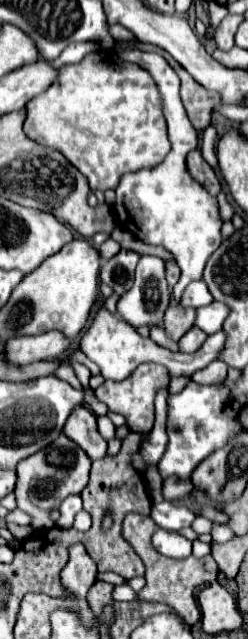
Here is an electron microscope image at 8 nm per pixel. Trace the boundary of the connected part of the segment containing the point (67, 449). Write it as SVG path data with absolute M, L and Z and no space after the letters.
M60 434L58 440L52 442L50 446L18 462L16 500L18 500L18 508L28 512L34 518L34 524L32 524L34 530L54 526L54 522L50 520L50 512L56 510L66 496L80 494L86 488L90 464L92 460L88 460L88 454L74 440L68 440L68 436L64 434Z

